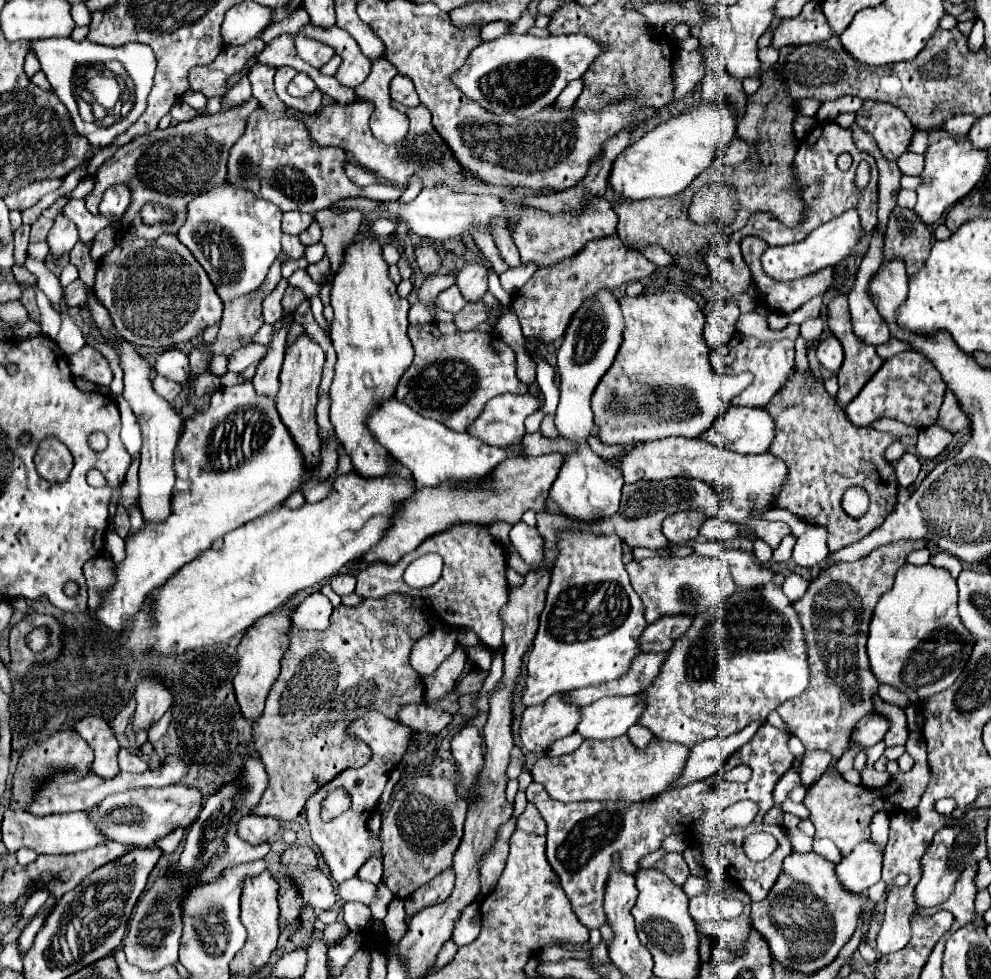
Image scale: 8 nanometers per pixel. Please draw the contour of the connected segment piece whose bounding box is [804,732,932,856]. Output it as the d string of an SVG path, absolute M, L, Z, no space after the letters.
M909 732L905 744L906 752L914 758L914 766L910 772L900 772L892 776L892 782L886 788L864 788L864 786L854 786L846 782L838 772L826 770L818 782L814 782L808 788L808 794L804 798L806 808L810 810L810 820L816 826L816 836L814 838L830 838L838 850L846 856L854 850L854 846L868 838L868 826L872 820L872 814L878 810L914 810L918 806L918 800L922 798L922 792L926 790L930 782L930 764L928 764L928 750L920 733Z

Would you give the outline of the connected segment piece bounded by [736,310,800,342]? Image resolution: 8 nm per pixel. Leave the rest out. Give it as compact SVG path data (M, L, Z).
M756 310L748 312L748 314L740 314L740 318L736 322L736 330L742 332L742 334L750 334L750 336L754 336L758 340L766 340L766 342L782 340L782 338L796 340L800 336L796 324L790 324L784 330L772 330L768 326L768 318L764 314L756 312Z

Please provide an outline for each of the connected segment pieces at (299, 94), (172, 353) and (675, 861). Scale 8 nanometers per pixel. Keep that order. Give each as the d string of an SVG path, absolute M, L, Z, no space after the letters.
M296 74L296 78L288 84L288 94L296 98L306 98L316 90L316 84L306 74Z
M168 348L164 350L158 358L156 358L156 364L154 364L154 370L160 374L160 376L166 376L170 380L176 380L180 384L186 384L188 382L188 356L178 350L178 348Z
M666 854L662 860L658 860L654 864L654 868L660 870L660 872L664 872L678 886L682 886L686 882L686 878L690 876L688 866L686 866L682 854Z

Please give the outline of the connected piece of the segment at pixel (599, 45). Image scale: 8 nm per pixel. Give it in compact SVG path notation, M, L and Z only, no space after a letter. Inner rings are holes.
M504 34L496 40L482 42L474 52L468 56L466 64L456 72L452 78L454 84L474 102L478 102L482 108L494 112L494 114L514 114L518 118L532 116L546 104L552 104L564 86L570 80L576 80L584 76L584 72L598 60L598 56L606 50L604 42L598 42L584 34L570 34L570 36L548 36L548 38L536 38L532 34Z

